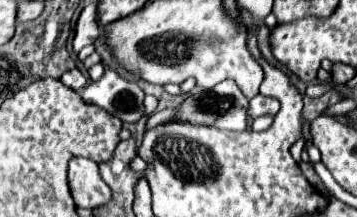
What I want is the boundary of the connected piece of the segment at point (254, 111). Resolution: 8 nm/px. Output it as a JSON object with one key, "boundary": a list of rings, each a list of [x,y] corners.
{"boundary":[[[257,95],[257,97],[253,97],[251,99],[251,103],[249,103],[249,109],[247,109],[247,113],[249,113],[249,117],[261,117],[261,115],[265,115],[265,113],[277,113],[279,111],[279,103],[277,103],[277,99],[271,99],[271,97],[265,97],[265,95]]]}

